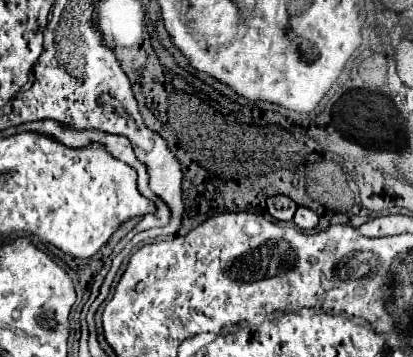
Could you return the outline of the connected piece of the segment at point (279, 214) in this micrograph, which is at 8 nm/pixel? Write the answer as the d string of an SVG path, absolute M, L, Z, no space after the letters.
M271 196L267 200L267 212L279 222L291 222L295 210L297 210L297 204L287 196Z

